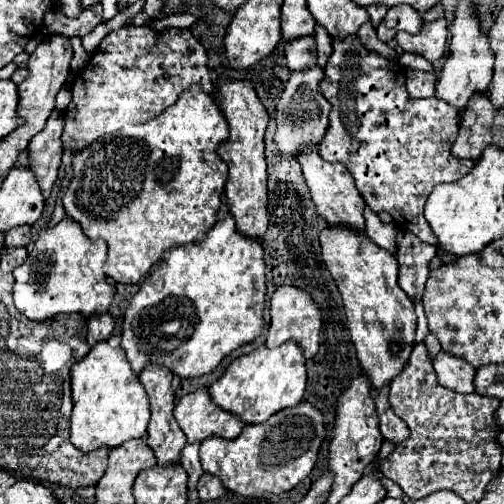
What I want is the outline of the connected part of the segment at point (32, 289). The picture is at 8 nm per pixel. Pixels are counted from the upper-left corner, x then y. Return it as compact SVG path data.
M64 215L58 225L38 235L38 239L30 247L28 259L14 269L16 309L32 321L44 321L44 319L50 319L56 315L68 315L68 313L82 313L84 317L92 313L106 313L112 301L112 287L106 283L106 275L102 269L104 261L106 261L106 243L102 239L86 237L80 225L76 225L76 221L70 221L68 215Z

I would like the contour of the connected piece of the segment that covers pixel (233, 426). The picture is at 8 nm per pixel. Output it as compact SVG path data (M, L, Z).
M206 387L180 397L174 407L174 419L186 433L188 443L204 441L210 435L236 439L244 429L240 417L230 415L212 403L212 395Z

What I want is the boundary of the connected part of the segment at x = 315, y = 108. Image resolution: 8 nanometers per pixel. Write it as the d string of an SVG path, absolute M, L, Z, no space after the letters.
M314 65L310 71L296 71L290 75L290 79L286 81L284 93L278 101L276 107L276 133L274 133L274 141L278 145L280 155L292 155L298 157L300 149L312 145L320 145L320 141L324 139L326 131L328 131L328 123L330 123L330 111L332 105L328 103L328 99L320 93L320 81L322 81L324 71Z

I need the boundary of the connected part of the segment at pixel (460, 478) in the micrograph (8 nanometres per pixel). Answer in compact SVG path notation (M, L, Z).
M416 343L404 371L390 383L390 405L394 407L394 413L410 427L410 437L384 459L384 475L392 479L396 485L400 485L404 495L408 495L412 501L422 499L440 489L452 489L466 503L478 503L480 497L484 497L484 489L490 483L490 479L500 471L502 445L498 441L498 425L496 425L496 409L500 401L498 399L478 401L478 397L444 389L436 381L432 364L426 345Z

